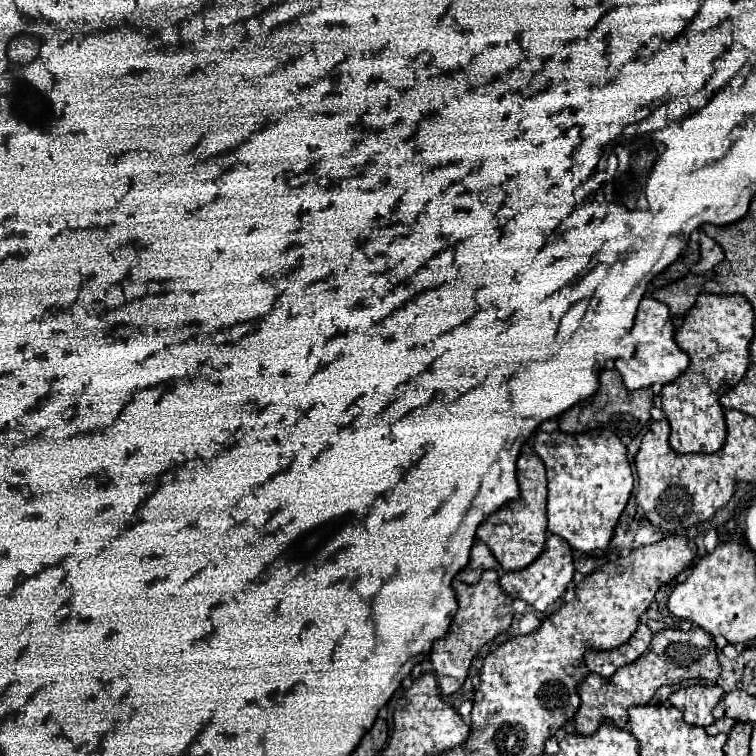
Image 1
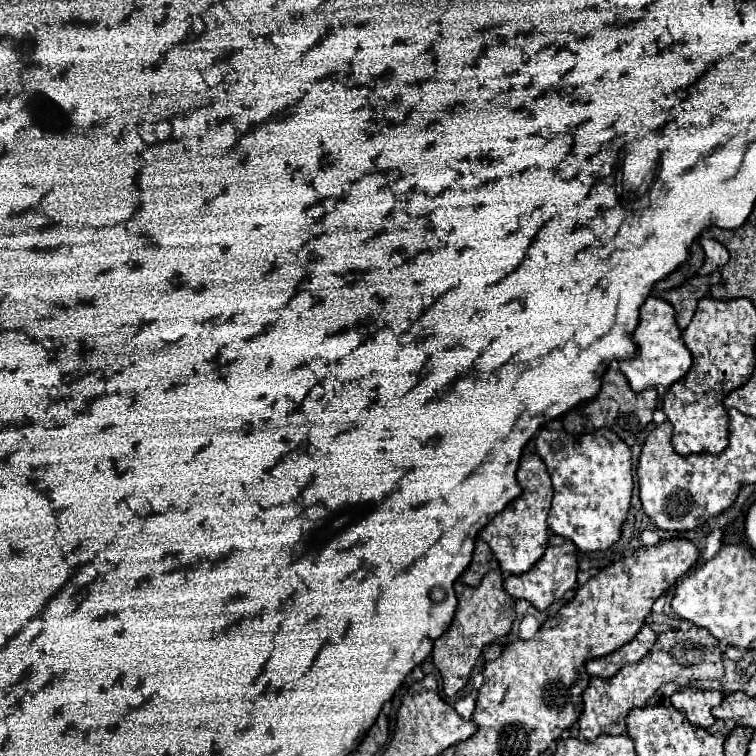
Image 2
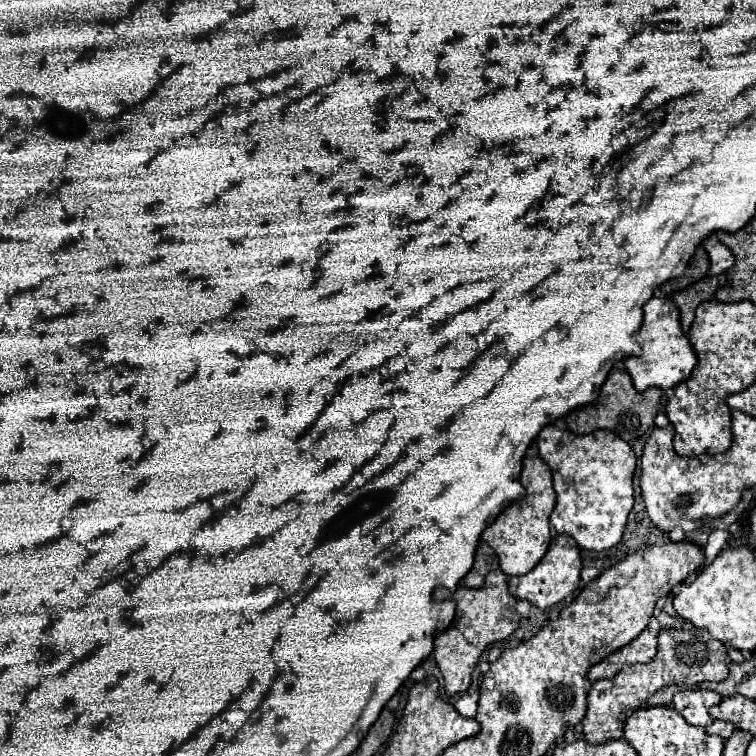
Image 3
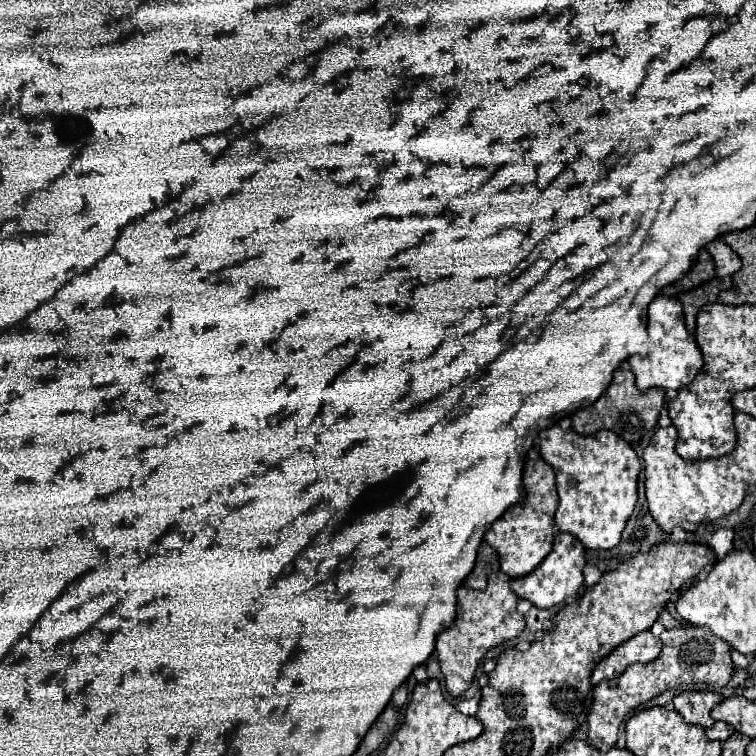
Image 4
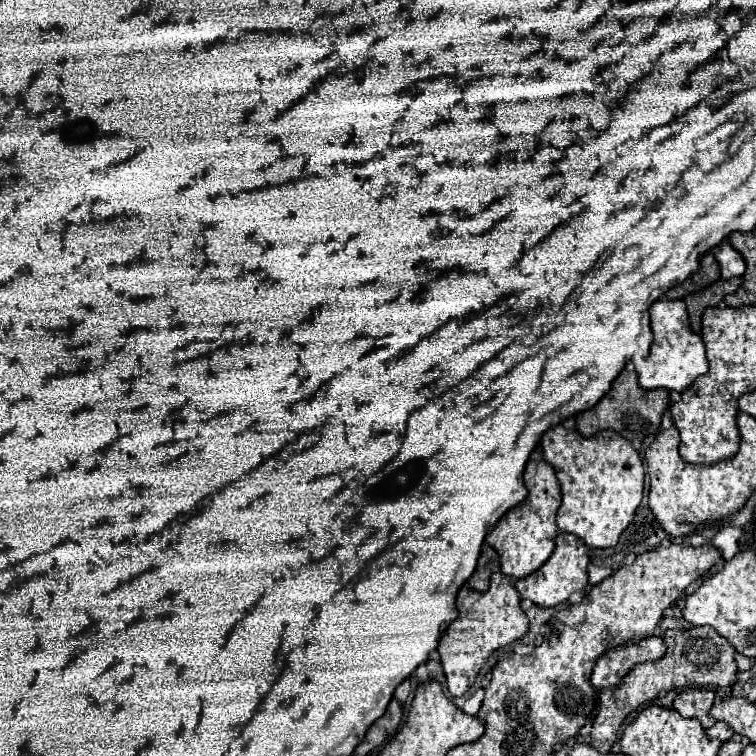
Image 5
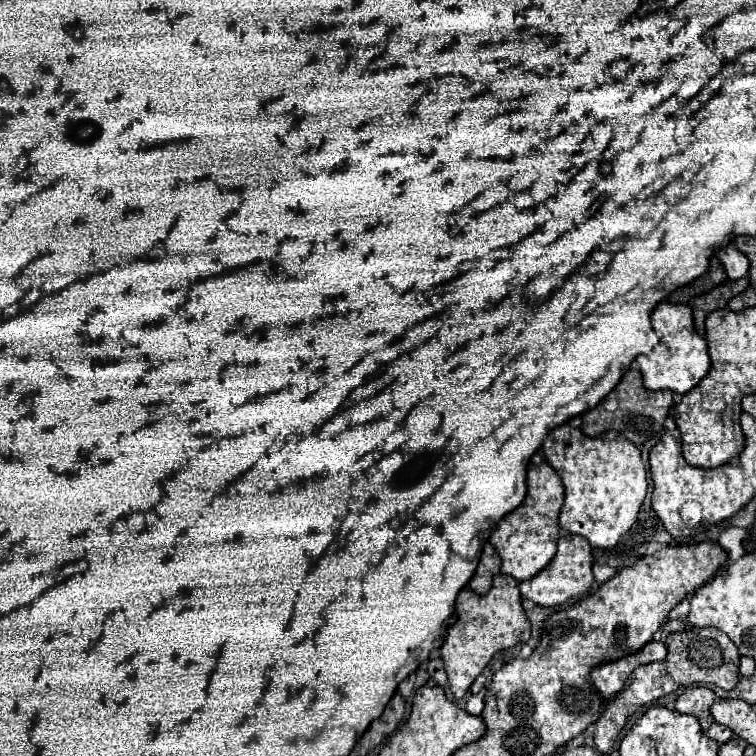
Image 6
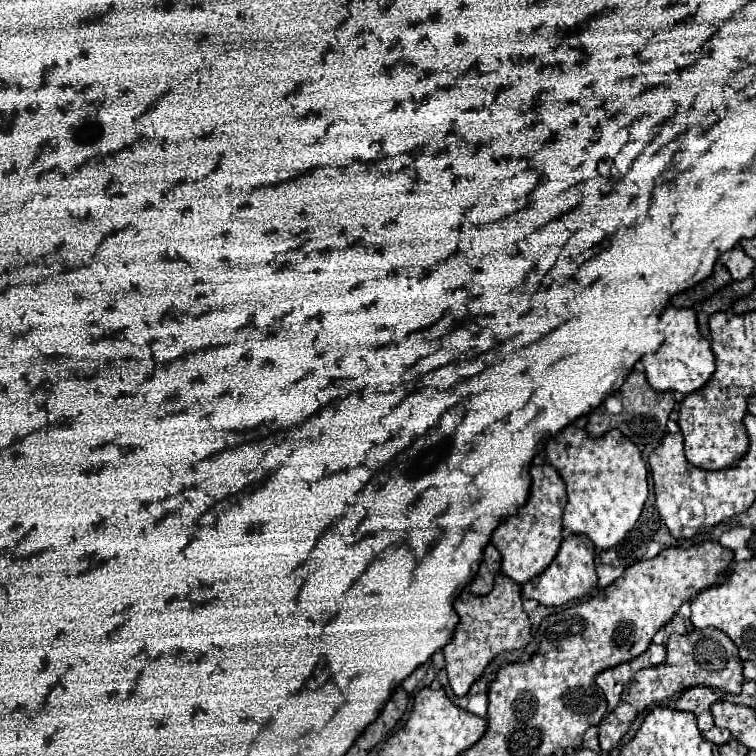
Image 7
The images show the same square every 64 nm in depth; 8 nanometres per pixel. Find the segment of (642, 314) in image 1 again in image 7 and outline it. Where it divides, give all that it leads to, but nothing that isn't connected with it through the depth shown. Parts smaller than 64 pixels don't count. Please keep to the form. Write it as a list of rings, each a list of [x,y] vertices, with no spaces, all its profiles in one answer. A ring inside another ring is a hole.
[[[666,306],[664,312],[658,316],[658,332],[664,336],[662,346],[658,348],[658,352],[642,357],[648,384],[656,392],[674,390],[680,394],[690,394],[690,392],[702,388],[714,372],[714,354],[710,350],[710,342],[706,338],[702,338],[698,332],[696,312],[692,308]]]

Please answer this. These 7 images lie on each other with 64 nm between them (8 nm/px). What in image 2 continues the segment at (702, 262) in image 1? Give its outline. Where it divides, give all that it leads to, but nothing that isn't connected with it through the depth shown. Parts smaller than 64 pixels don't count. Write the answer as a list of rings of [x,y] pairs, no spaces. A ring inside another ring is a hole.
[[[702,238],[702,248],[704,248],[704,254],[706,254],[706,260],[704,260],[704,266],[698,270],[700,274],[710,274],[720,264],[728,262],[728,250],[720,242],[716,242],[712,238]]]

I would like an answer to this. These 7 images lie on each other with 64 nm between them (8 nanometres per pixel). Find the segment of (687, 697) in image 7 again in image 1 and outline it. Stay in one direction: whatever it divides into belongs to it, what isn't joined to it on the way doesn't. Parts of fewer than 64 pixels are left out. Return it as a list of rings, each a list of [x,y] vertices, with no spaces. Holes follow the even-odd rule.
[[[688,686],[670,694],[670,704],[682,710],[684,720],[692,726],[710,726],[714,722],[712,710],[724,690],[718,686]]]

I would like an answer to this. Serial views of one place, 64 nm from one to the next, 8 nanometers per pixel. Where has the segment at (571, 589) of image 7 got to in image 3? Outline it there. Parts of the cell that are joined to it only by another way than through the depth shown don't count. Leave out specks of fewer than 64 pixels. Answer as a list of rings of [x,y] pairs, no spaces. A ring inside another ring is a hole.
[[[558,534],[554,537],[546,552],[546,556],[524,576],[518,578],[508,578],[508,590],[514,598],[518,600],[528,600],[540,610],[550,608],[556,602],[562,602],[566,596],[576,592],[580,588],[580,548],[574,544],[574,540],[566,534]]]

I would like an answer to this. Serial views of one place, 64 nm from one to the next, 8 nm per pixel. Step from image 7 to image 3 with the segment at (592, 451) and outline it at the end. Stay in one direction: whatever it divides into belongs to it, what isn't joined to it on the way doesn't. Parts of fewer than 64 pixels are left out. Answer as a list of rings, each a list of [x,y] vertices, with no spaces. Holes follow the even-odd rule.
[[[546,426],[540,430],[538,438],[538,452],[540,458],[550,466],[552,478],[554,478],[554,490],[556,490],[556,506],[550,514],[550,524],[558,534],[568,534],[576,540],[576,544],[584,550],[608,550],[614,544],[620,542],[628,512],[634,506],[634,468],[636,468],[636,456],[632,448],[618,438],[610,430],[596,430],[592,434],[572,434],[568,430],[560,430],[556,426]]]

